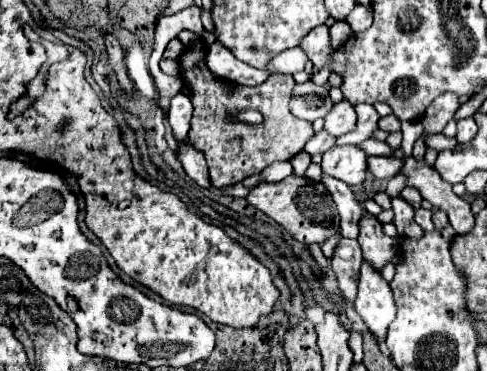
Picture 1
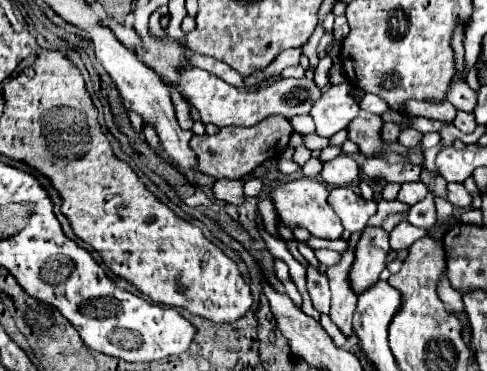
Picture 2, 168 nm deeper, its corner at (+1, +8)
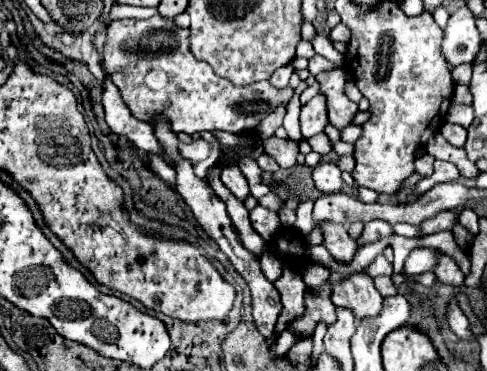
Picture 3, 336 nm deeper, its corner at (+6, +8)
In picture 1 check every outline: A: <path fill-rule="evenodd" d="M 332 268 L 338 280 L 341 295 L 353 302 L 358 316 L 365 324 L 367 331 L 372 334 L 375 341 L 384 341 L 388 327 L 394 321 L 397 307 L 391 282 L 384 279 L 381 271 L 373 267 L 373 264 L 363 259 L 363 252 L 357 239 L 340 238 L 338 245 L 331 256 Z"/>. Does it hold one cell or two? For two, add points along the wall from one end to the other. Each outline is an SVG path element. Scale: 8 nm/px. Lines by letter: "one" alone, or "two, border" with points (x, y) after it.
A: two, border (363, 259), (358, 273), (354, 301)

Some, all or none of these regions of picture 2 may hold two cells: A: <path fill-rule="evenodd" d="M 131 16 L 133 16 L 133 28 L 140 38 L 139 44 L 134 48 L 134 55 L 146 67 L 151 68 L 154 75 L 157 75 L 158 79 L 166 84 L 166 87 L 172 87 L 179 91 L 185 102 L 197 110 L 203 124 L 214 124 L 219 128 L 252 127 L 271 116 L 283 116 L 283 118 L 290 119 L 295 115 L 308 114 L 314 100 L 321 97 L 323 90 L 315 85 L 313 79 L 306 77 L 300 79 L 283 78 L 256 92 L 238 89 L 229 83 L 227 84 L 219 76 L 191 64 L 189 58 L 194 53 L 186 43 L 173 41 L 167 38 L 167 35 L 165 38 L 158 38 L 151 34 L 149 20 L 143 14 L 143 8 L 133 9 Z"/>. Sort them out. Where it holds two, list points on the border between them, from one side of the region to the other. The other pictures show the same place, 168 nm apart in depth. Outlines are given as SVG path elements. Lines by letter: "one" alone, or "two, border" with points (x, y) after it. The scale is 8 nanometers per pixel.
A: one

